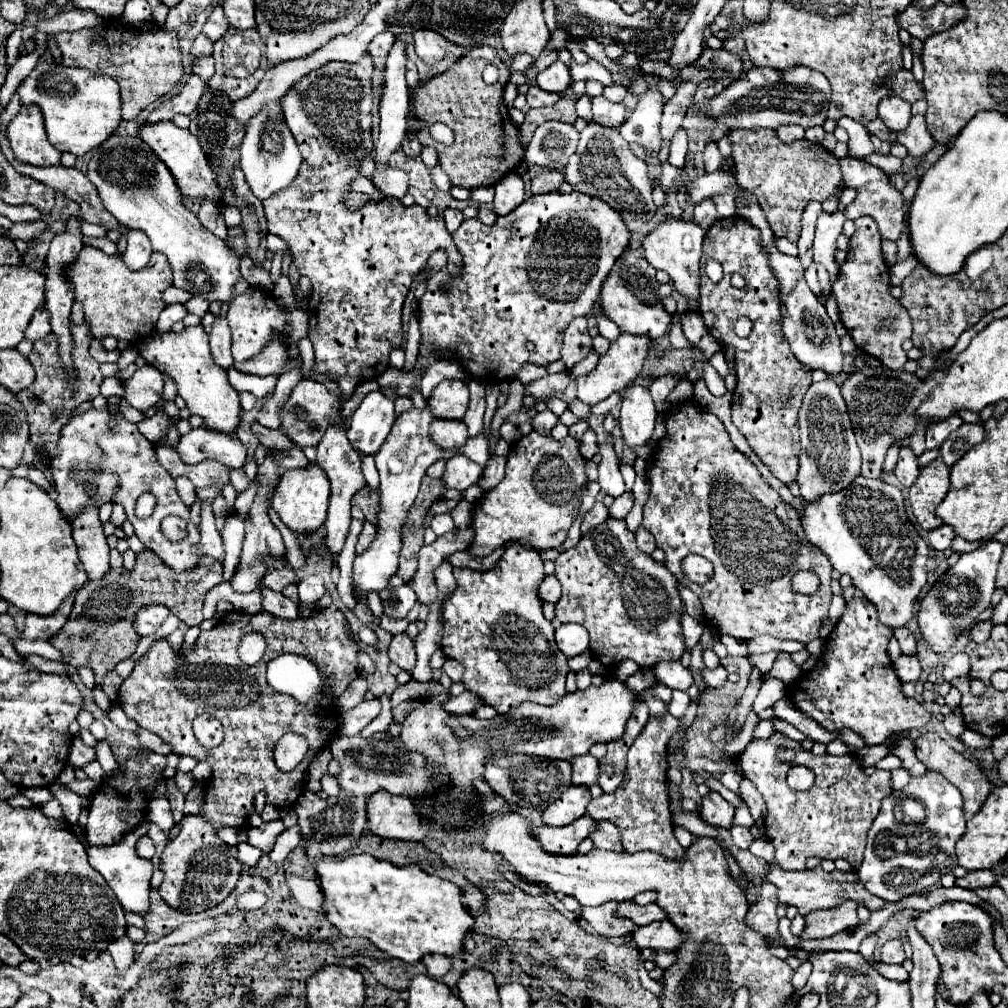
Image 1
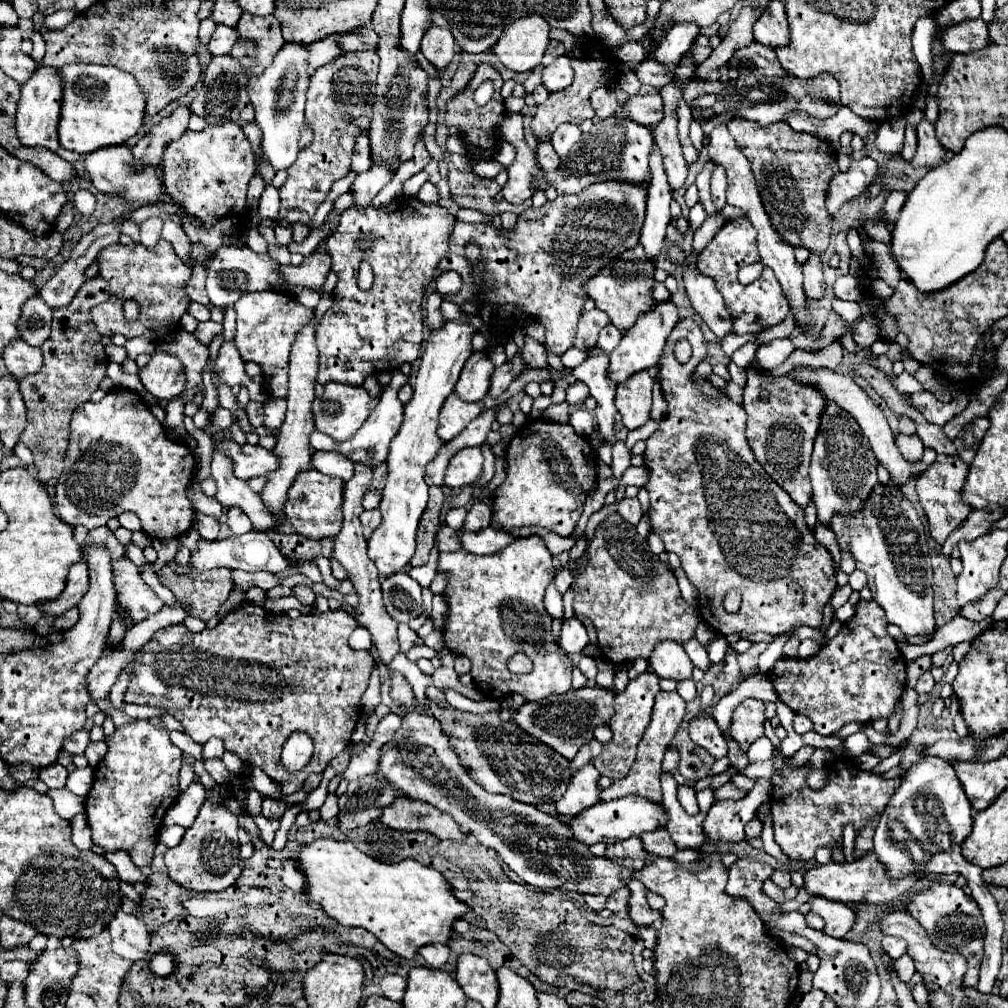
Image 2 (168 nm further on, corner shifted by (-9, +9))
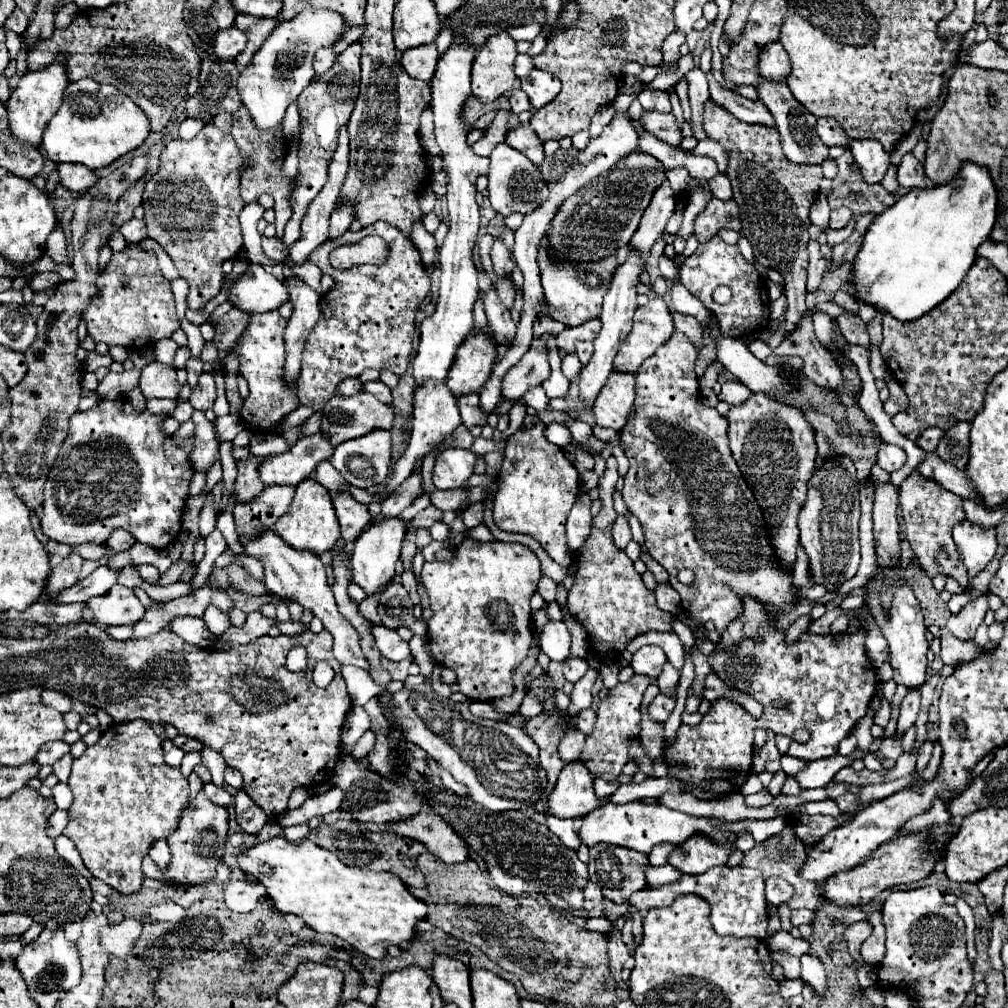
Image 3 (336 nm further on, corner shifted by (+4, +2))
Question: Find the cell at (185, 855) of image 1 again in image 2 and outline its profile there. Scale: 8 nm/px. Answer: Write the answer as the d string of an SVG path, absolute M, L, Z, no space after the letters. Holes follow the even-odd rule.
M204 801L194 825L186 829L178 847L168 849L164 855L168 875L180 885L192 885L194 891L224 891L242 873L240 845L238 845L238 817L222 803Z

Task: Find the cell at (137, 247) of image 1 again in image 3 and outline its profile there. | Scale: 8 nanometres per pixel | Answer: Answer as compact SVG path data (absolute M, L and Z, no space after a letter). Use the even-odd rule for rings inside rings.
M131 218L129 222L125 222L121 226L121 234L125 236L127 244L137 244L139 240L143 240L147 236L145 232L145 222L143 220L137 220L137 218Z

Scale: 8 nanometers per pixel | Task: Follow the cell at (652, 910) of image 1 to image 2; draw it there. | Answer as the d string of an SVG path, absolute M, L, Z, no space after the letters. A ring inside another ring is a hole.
M626 887L622 889L616 889L616 893L612 893L612 897L606 901L606 909L610 911L626 911L628 909L628 897L630 897L630 891Z

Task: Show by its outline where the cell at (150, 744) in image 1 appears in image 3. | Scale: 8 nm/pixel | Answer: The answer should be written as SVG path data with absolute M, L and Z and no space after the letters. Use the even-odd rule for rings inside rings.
M199 752L185 753L181 764L181 774L187 778L199 762L201 762L201 754Z

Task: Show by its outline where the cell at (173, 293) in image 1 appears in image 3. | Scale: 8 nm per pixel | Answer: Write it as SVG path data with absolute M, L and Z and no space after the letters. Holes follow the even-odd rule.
M205 124L193 140L179 140L179 138L171 140L163 148L157 178L151 178L145 184L143 208L145 208L145 224L149 230L149 238L157 240L163 246L163 250L175 262L179 276L189 282L191 290L187 304L191 310L201 310L205 302L209 302L219 294L223 282L221 262L227 258L235 258L243 246L243 236L239 226L239 212L245 206L239 194L239 178L243 164L245 160L239 156L233 136L221 132L215 124Z

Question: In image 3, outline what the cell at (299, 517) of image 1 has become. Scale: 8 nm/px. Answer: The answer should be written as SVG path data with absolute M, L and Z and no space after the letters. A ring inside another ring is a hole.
M313 478L297 484L295 498L293 498L289 510L283 516L279 516L279 520L275 524L275 532L289 546L293 546L297 550L311 550L313 554L321 554L325 550L331 550L341 536L339 536L339 524L337 524L335 512L333 512L333 502L331 502L329 490L323 488Z

